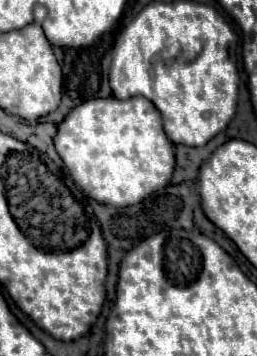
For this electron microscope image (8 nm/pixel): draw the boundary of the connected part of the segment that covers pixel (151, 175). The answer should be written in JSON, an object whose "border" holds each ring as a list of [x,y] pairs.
{"border":[[[116,97],[106,99],[90,99],[82,105],[74,107],[64,121],[58,125],[58,133],[54,137],[56,151],[68,167],[74,181],[84,189],[84,193],[98,203],[110,207],[128,207],[146,199],[156,189],[164,187],[174,171],[174,143],[166,137],[162,129],[160,111],[144,97],[130,97],[126,101]]]}

